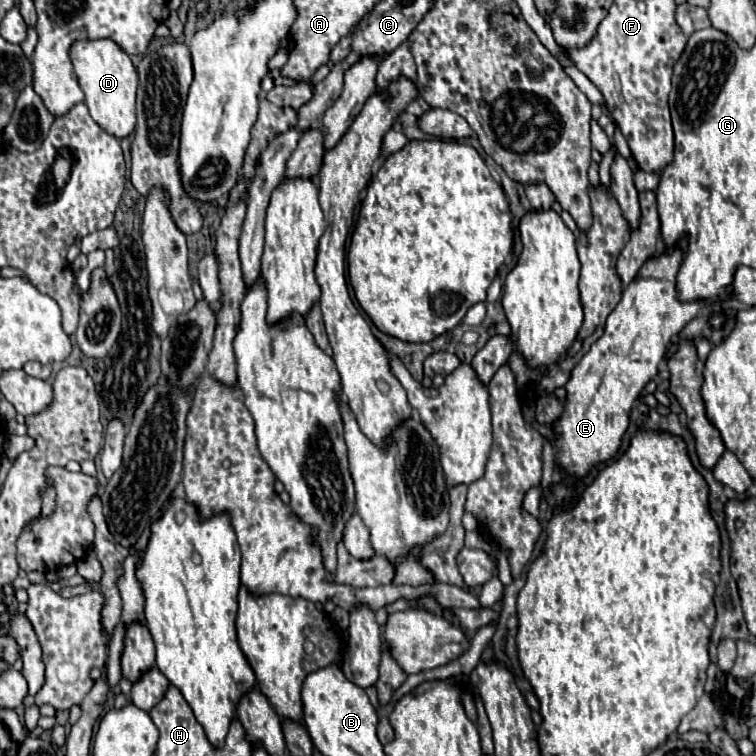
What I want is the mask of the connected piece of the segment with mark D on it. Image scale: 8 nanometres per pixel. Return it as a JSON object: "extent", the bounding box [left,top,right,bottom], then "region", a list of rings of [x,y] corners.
{"extent":[69,39,137,137],"region":[[[85,39],[75,41],[69,49],[69,57],[85,93],[85,105],[91,117],[111,135],[127,137],[135,127],[135,91],[137,71],[129,55],[111,39]]]}

